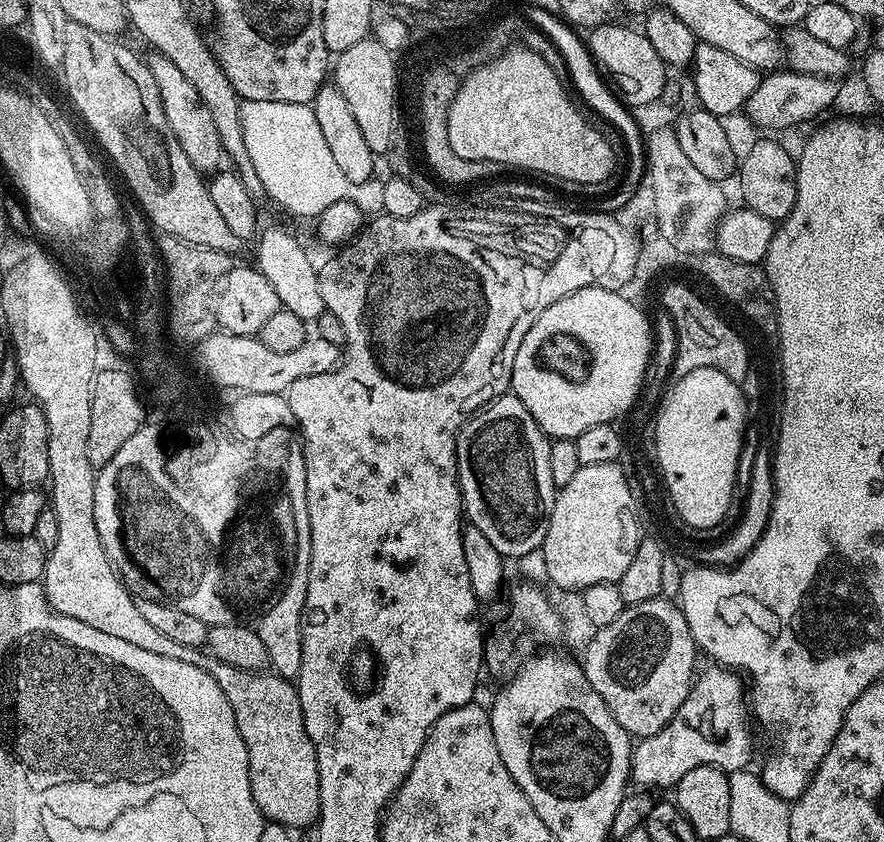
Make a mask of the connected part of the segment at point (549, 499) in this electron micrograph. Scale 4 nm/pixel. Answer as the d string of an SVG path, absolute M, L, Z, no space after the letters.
M515 394L497 396L460 429L456 437L456 473L467 523L478 526L501 556L519 558L543 545L558 491L554 478L550 478L550 437L541 430L538 422L534 422L530 410L522 406Z

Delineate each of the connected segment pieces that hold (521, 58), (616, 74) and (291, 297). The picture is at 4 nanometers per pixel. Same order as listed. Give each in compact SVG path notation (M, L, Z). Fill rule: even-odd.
M512 46L496 59L471 70L473 72L468 77L465 75L461 79L448 119L450 146L454 146L454 154L458 154L458 158L492 160L497 166L513 164L516 168L529 168L544 176L569 180L572 186L605 183L604 179L611 174L614 163L607 136L600 133L599 127L591 128L584 121L583 114L576 109L577 101L568 97L558 74L554 74L538 54L523 46Z
M601 22L591 29L592 33L586 36L586 47L591 52L597 69L602 73L608 87L611 88L613 96L632 110L636 106L645 105L646 102L661 99L665 95L664 72L666 73L666 65L664 59L658 54L658 50L654 50L654 46L650 46L650 38L646 38L639 27L627 28L624 24L608 23Z
M276 224L270 225L269 228L261 227L255 244L255 267L260 269L266 282L274 286L274 294L278 294L282 307L290 310L290 314L298 314L298 318L306 322L317 320L326 309L320 289L320 274L317 265L312 265L307 250L286 229L279 228Z

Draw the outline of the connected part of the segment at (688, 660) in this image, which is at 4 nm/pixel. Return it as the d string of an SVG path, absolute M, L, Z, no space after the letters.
M657 598L627 605L622 614L618 614L618 619L610 622L610 626L595 629L582 655L582 667L590 686L602 694L602 702L606 702L610 714L618 718L618 726L622 726L622 730L626 730L633 738L643 738L658 734L658 730L667 726L670 718L674 718L678 706L686 702L697 671L698 649L684 613L671 599Z

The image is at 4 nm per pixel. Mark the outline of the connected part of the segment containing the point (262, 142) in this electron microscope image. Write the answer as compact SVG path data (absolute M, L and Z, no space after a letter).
M245 100L240 105L242 114L242 138L246 138L246 150L250 154L250 162L262 182L267 199L281 204L288 212L296 216L312 216L319 218L326 206L334 206L334 202L352 200L366 214L384 212L382 206L383 183L373 178L366 182L350 182L346 174L334 162L334 154L326 146L326 138L322 134L322 126L318 126L318 118L311 104L287 104L286 102L254 102Z

